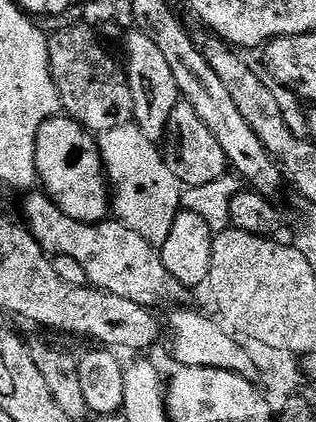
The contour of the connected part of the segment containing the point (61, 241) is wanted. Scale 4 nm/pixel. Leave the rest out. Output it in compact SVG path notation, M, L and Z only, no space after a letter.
M45 194L33 195L26 203L25 222L30 234L47 253L75 259L86 270L90 278L87 280L93 286L120 297L128 297L140 306L151 309L178 303L188 294L187 288L164 267L159 248L150 244L140 233L119 221L81 223L61 211L58 204Z

